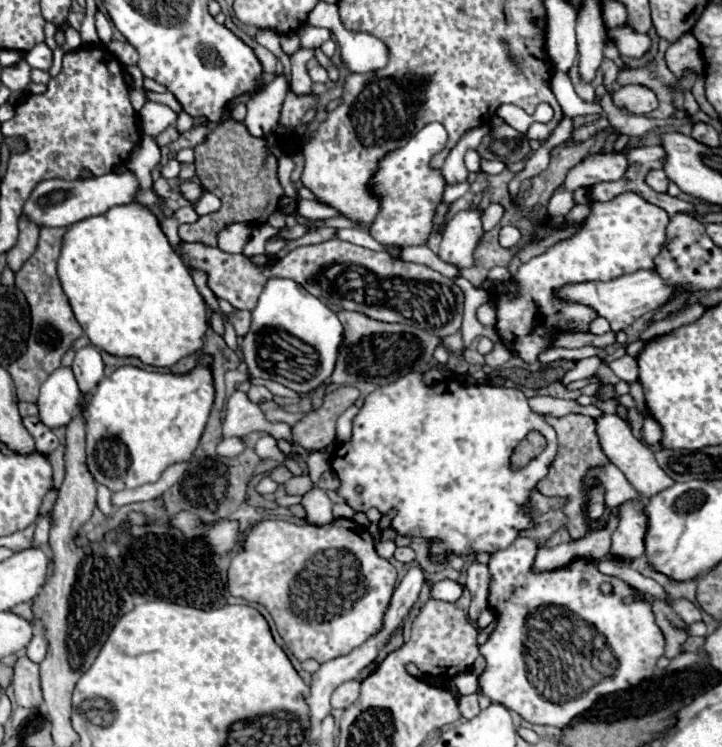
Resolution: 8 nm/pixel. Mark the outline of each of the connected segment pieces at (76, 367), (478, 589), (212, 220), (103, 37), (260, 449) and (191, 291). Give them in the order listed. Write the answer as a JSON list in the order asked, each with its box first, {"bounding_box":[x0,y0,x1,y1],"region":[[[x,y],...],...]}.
[{"bounding_box":[72,346,104,396],"region":[[[94,346],[78,350],[74,364],[72,364],[72,372],[78,382],[80,394],[82,396],[92,394],[104,376],[104,364],[102,364],[100,352]]]},{"bounding_box":[466,564,490,622],"region":[[[470,564],[468,572],[466,572],[466,586],[472,594],[472,604],[470,604],[470,610],[468,610],[468,616],[476,622],[480,612],[486,610],[486,600],[488,600],[488,594],[490,594],[490,572],[484,564]]]},{"bounding_box":[178,118,284,246],"region":[[[226,118],[216,126],[216,130],[194,148],[196,154],[196,176],[208,192],[216,194],[222,200],[222,208],[214,214],[200,216],[194,224],[182,224],[178,234],[186,242],[202,242],[208,246],[216,246],[216,234],[234,222],[260,224],[266,222],[268,216],[278,208],[278,200],[284,190],[276,178],[276,158],[264,158],[264,140],[248,134],[244,124],[232,122]]]},{"bounding_box":[96,12,112,46],"region":[[[96,12],[96,30],[98,30],[102,46],[106,46],[112,40],[112,24],[102,12]]]},{"bounding_box":[256,436,280,458],"region":[[[264,436],[264,438],[260,438],[258,442],[256,442],[256,454],[260,456],[260,458],[276,458],[276,456],[280,456],[280,450],[278,450],[278,446],[276,446],[276,440],[272,438],[272,436]]]},{"bounding_box":[58,202,208,368],"region":[[[132,202],[132,206],[116,206],[108,214],[72,224],[64,236],[58,276],[78,324],[96,348],[118,358],[138,358],[154,368],[172,368],[180,358],[202,352],[208,330],[206,302],[190,270],[160,230],[158,218],[146,206]]]}]

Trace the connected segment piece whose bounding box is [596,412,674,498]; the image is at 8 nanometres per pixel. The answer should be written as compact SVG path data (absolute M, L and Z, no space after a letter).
M604 412L600 418L596 418L596 434L598 434L598 440L600 440L600 448L602 452L608 456L608 460L618 466L622 470L622 474L628 478L628 482L646 498L670 488L674 482L672 478L668 478L668 474L658 466L656 462L656 456L654 452L642 444L638 438L634 438L630 426L626 420L622 420L620 416L616 414L608 414Z

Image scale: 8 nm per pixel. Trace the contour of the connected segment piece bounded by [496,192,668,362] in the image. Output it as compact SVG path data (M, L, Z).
M634 192L620 194L606 204L592 202L592 212L578 234L522 264L518 268L518 280L514 282L516 294L496 296L496 328L504 344L524 362L536 362L536 356L548 348L550 336L572 330L588 332L588 324L596 318L596 312L588 306L556 300L552 290L568 282L606 282L622 274L654 268L654 256L660 252L660 244L664 242L666 224L668 214Z

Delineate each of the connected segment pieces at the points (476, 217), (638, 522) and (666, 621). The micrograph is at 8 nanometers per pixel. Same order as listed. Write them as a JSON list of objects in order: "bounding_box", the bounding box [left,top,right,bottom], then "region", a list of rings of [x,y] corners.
[{"bounding_box":[438,208,484,270],"region":[[[476,208],[458,212],[442,232],[438,256],[444,262],[454,264],[458,270],[470,268],[474,266],[474,250],[482,234],[484,232],[480,224],[480,212]]]},{"bounding_box":[610,502,646,560],"region":[[[626,502],[618,506],[620,526],[612,534],[612,548],[610,554],[618,560],[638,558],[644,554],[644,532],[646,532],[646,518],[644,512],[636,502]]]},{"bounding_box":[640,592,688,658],"region":[[[640,592],[640,598],[652,604],[652,614],[656,618],[658,628],[662,630],[664,638],[666,638],[666,658],[676,658],[682,652],[682,646],[688,640],[688,628],[686,622],[672,610],[672,606],[656,596],[650,596],[646,592]]]}]

